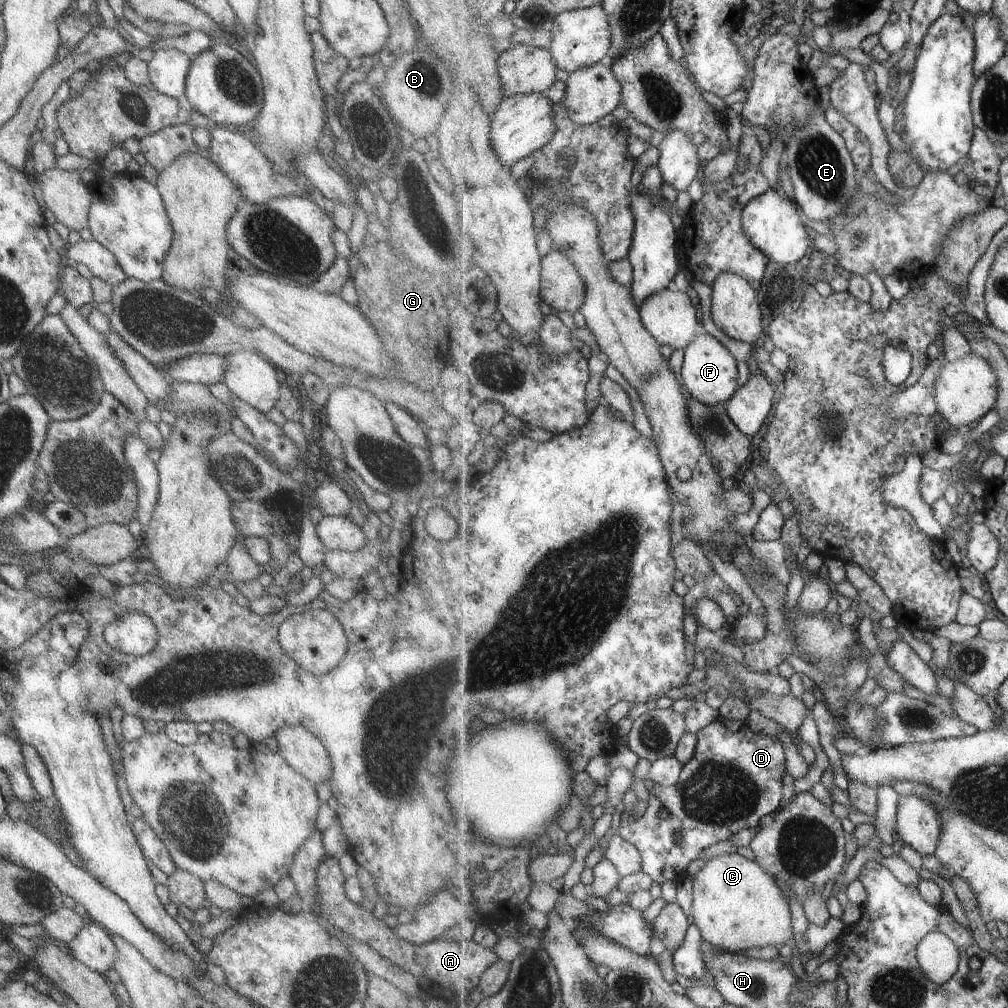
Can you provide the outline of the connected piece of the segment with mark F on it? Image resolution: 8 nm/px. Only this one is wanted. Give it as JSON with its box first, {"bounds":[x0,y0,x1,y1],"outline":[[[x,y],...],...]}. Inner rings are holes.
{"bounds":[680,332,739,406],"outline":[[[703,332],[696,336],[695,340],[684,350],[684,361],[680,376],[691,396],[703,404],[715,406],[725,404],[739,390],[738,366],[738,360],[717,338]]]}

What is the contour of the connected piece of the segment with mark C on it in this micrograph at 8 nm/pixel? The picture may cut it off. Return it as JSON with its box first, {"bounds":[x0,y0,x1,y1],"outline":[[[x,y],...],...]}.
{"bounds":[693,853,793,952],"outline":[[[737,853],[722,854],[705,861],[703,868],[693,878],[693,922],[699,927],[702,937],[725,951],[744,952],[749,948],[792,944],[793,922],[791,906],[777,881],[756,860],[749,860]]]}

